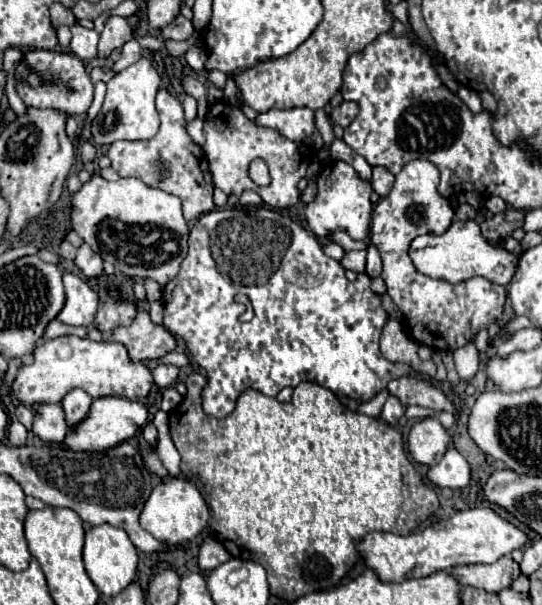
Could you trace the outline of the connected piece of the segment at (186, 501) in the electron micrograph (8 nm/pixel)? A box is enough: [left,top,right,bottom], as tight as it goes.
[139,476,209,546]

